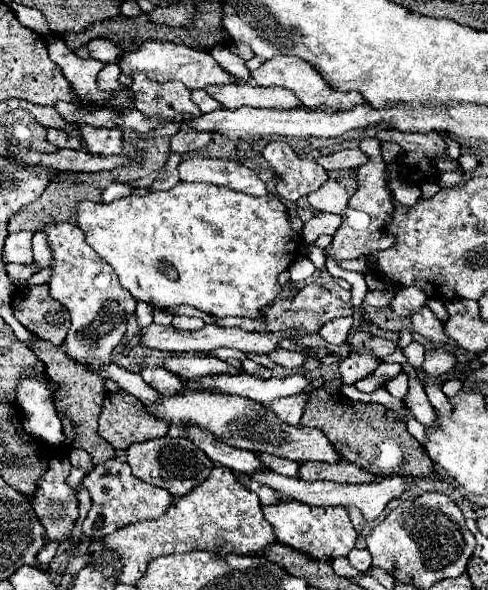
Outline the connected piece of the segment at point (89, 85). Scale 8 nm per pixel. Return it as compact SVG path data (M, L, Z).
M59 39L59 43L47 43L49 57L63 69L63 75L71 81L75 93L91 101L95 105L105 105L111 99L111 91L103 91L97 85L97 71L105 67L105 63L95 59L81 59L69 51L69 47Z

